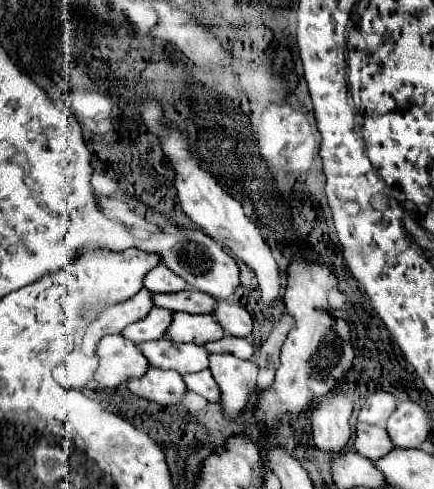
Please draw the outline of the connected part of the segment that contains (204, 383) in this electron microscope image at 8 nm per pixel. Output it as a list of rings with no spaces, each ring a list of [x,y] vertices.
[[[209,369],[199,371],[199,373],[183,375],[183,381],[185,381],[187,389],[199,393],[199,395],[205,397],[209,403],[217,403],[217,399],[219,399],[219,389],[217,389],[217,383],[213,381]]]

